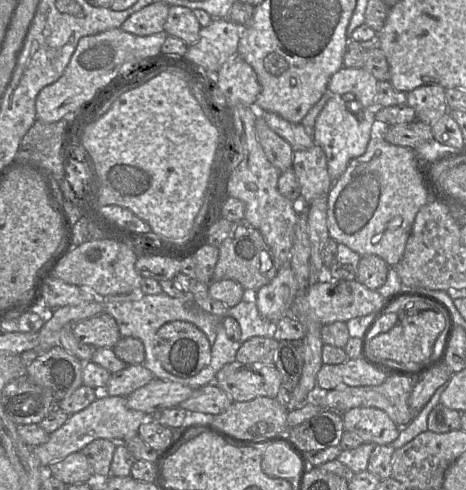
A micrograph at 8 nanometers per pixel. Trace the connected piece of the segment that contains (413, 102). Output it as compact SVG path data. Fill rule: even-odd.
M437 84L419 86L408 92L406 103L415 110L416 120L431 126L449 111L445 88Z

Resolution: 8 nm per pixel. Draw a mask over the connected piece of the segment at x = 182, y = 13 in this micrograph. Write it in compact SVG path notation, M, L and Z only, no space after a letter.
M170 6L164 25L164 31L182 39L188 46L199 39L201 25L193 11L183 6Z

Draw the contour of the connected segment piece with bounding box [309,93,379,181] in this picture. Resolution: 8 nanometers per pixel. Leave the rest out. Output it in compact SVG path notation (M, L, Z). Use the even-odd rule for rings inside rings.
M347 93L344 96L332 94L320 111L311 132L315 144L319 145L327 159L327 168L333 181L346 170L348 163L364 154L371 136L378 129L375 119L375 108L363 108L356 113L348 110L347 101L355 96Z

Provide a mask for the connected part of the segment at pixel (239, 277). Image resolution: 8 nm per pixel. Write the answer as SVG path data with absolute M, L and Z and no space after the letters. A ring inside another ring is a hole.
M244 218L232 222L228 237L219 246L213 281L233 280L238 282L245 291L258 291L271 282L278 269L279 261L275 258L262 234Z

